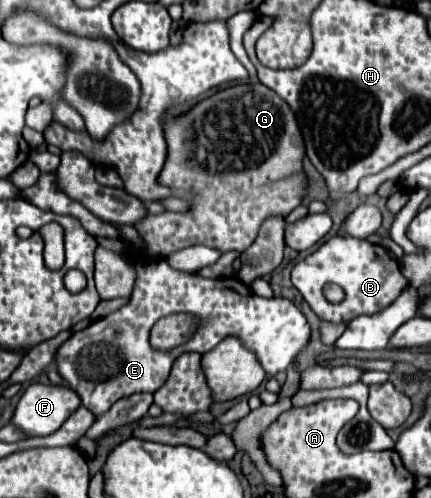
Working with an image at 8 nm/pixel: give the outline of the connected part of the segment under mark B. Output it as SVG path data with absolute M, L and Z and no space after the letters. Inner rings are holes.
M331 237L329 241L325 241L317 251L307 255L293 267L291 281L315 311L315 315L331 323L349 323L359 315L379 313L389 307L409 285L401 273L401 263L397 259L391 259L389 251L383 245L371 245L353 237ZM325 283L341 285L345 289L345 299L341 303L329 303L323 297Z

